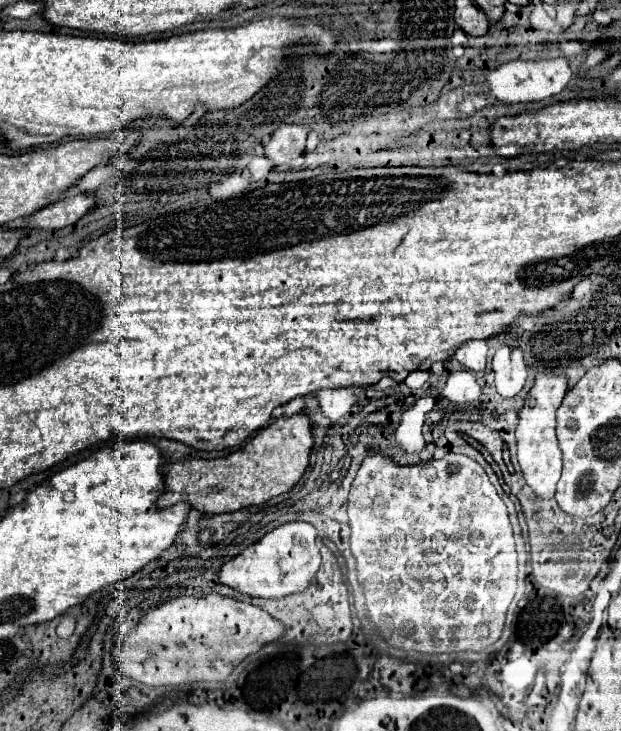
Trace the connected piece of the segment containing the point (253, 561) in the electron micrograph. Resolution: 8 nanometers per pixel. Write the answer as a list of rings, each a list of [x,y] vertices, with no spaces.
[[[290,521],[266,533],[260,541],[246,547],[240,555],[226,561],[218,571],[218,579],[224,585],[252,597],[282,599],[286,595],[304,591],[316,575],[318,567],[320,551],[316,543],[316,527],[304,521]]]

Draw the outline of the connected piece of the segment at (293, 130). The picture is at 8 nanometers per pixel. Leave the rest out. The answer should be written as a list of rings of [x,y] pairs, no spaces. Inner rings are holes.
[[[282,125],[274,131],[270,137],[266,149],[266,157],[274,161],[276,165],[288,163],[304,153],[306,147],[306,135],[310,127],[308,125]]]

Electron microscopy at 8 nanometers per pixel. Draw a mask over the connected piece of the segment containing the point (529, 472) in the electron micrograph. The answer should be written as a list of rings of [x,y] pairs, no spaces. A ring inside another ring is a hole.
[[[538,373],[532,391],[526,397],[526,403],[520,411],[520,423],[516,427],[518,441],[518,463],[524,473],[526,483],[534,489],[540,499],[552,499],[556,491],[556,483],[562,473],[562,453],[556,441],[556,409],[560,407],[564,395],[568,391],[568,379],[564,375]]]

